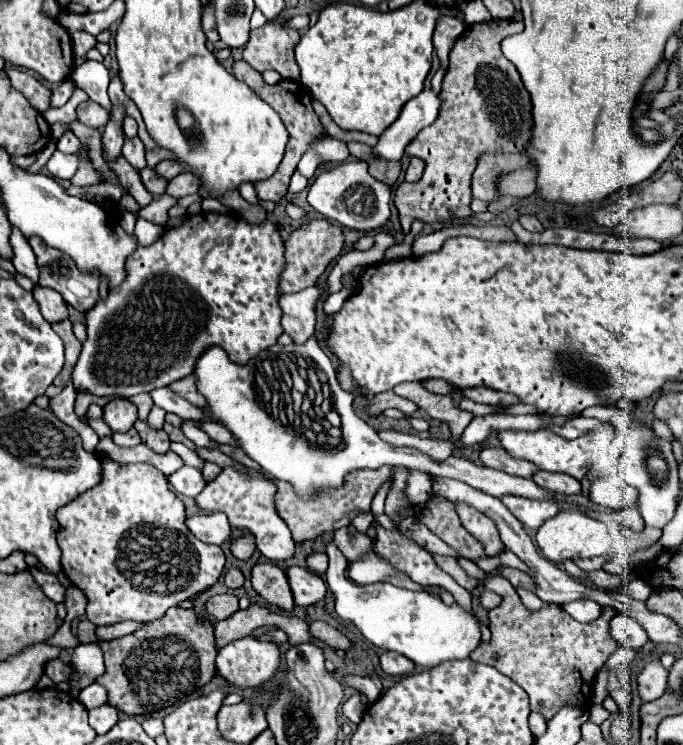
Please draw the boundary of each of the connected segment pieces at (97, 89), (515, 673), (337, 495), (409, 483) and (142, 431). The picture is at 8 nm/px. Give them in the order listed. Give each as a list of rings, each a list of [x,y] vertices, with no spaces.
[[[86,61],[82,65],[78,65],[74,71],[72,71],[76,83],[80,89],[84,89],[92,101],[100,103],[112,117],[111,101],[108,96],[108,83],[110,83],[110,75],[108,75],[108,69],[98,63],[98,61]]]
[[[458,559],[458,563],[472,577],[480,577],[480,585],[484,585],[484,589],[504,597],[504,601],[488,613],[492,639],[488,643],[480,643],[470,653],[470,659],[492,665],[516,681],[528,693],[530,709],[542,713],[546,721],[568,703],[584,705],[588,709],[592,705],[596,671],[606,663],[608,655],[618,649],[616,641],[608,635],[608,621],[616,611],[612,607],[604,607],[600,617],[590,623],[580,623],[568,617],[568,613],[554,603],[544,605],[538,611],[530,611],[522,605],[516,589],[504,577],[486,577],[486,573],[468,559]]]
[[[388,467],[380,469],[358,469],[356,473],[348,475],[348,481],[340,489],[332,489],[332,493],[326,493],[324,497],[312,497],[312,501],[304,501],[302,497],[296,497],[296,491],[288,481],[280,481],[272,475],[264,475],[270,481],[276,483],[276,497],[274,497],[274,507],[276,513],[284,519],[288,529],[292,531],[294,541],[300,543],[300,535],[322,535],[322,533],[332,533],[338,529],[338,525],[344,519],[344,527],[350,525],[350,521],[360,513],[360,511],[370,511],[370,503],[378,487],[390,477]]]
[[[410,471],[404,487],[404,497],[410,505],[422,507],[432,497],[432,479],[426,473]]]
[[[140,419],[134,423],[134,427],[136,427],[142,443],[148,445],[152,451],[156,451],[156,453],[166,453],[166,451],[170,449],[170,439],[168,439],[168,435],[164,433],[164,429],[152,429],[152,427],[148,425],[148,421],[140,421]]]

